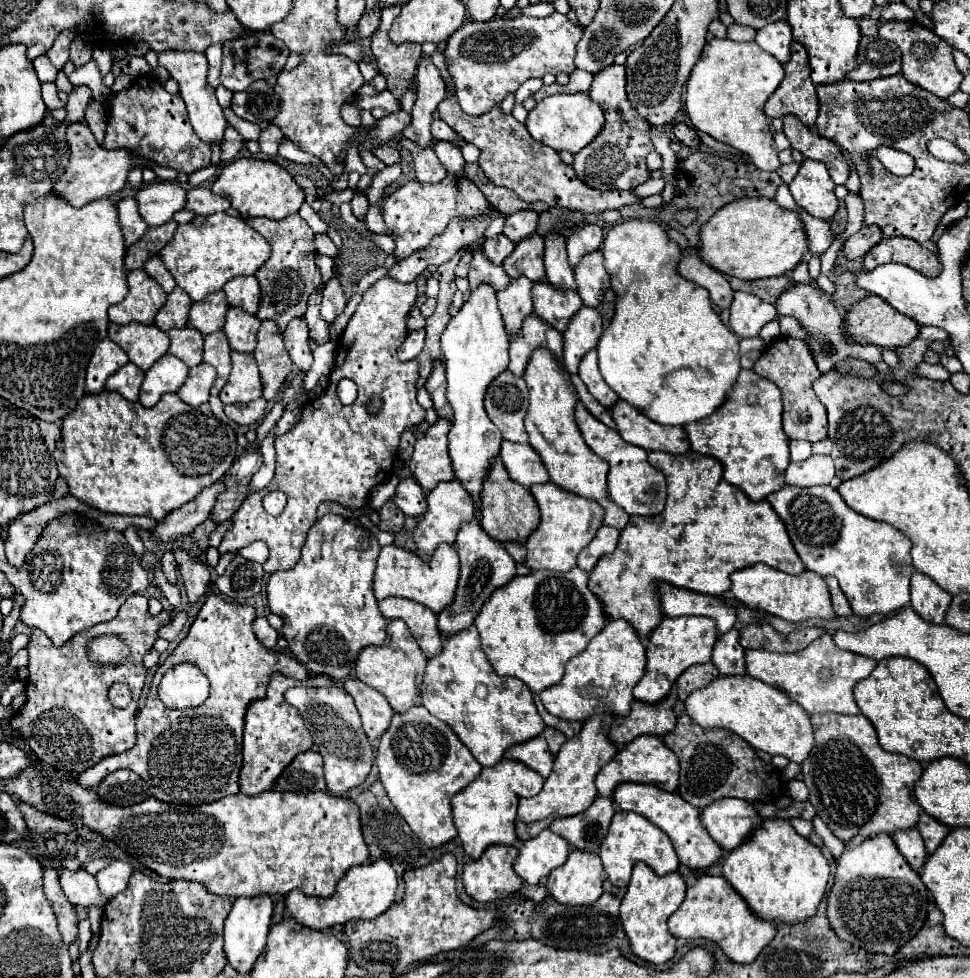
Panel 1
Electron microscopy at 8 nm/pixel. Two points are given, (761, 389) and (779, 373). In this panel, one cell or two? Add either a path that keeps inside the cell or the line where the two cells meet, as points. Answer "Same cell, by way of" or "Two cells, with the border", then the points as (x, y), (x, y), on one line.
Two cells, with the border (753, 369), (756, 374), (774, 382), (780, 389), (783, 402), (782, 424), (789, 441)

